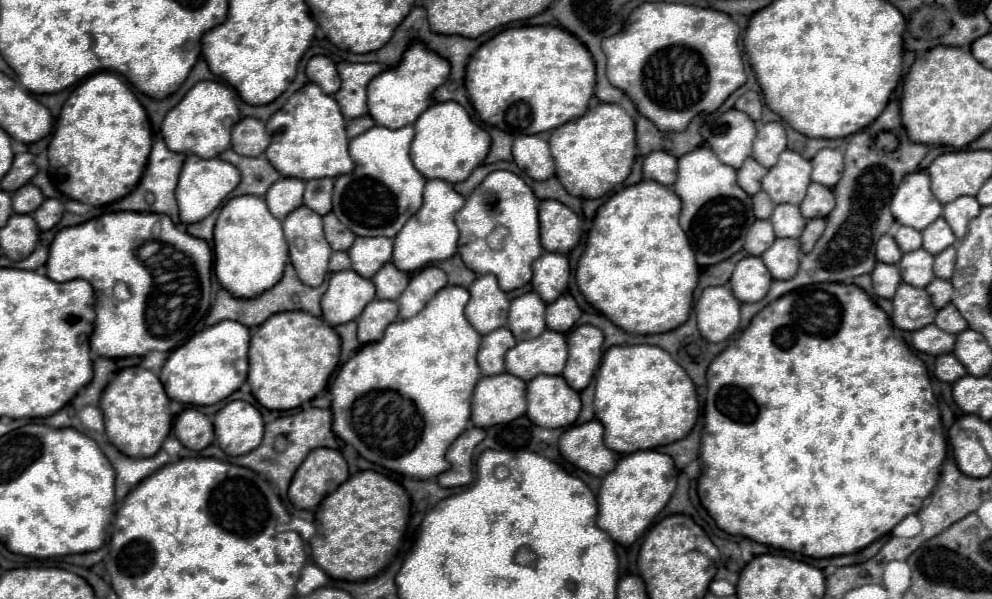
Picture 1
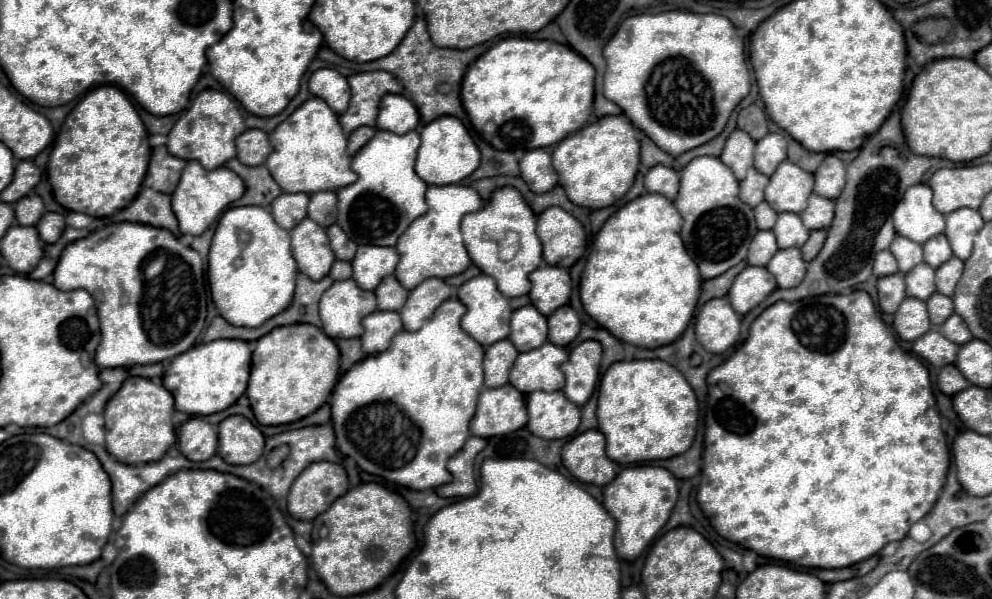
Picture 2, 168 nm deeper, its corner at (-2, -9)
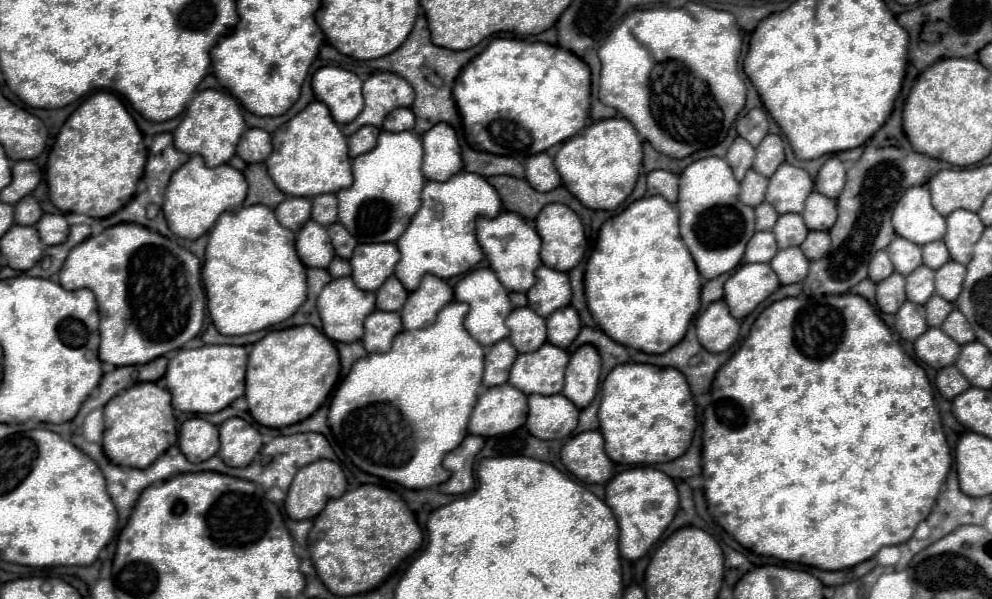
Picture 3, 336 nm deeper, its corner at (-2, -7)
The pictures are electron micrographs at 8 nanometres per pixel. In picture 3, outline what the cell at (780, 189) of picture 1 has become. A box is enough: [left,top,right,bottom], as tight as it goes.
[765,163,813,213]

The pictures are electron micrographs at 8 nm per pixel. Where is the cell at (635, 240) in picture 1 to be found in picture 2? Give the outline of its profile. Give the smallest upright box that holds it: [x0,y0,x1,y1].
[579,193,701,349]

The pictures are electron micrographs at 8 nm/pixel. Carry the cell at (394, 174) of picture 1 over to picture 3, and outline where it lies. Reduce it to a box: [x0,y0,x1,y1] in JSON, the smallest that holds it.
[337,131,425,243]

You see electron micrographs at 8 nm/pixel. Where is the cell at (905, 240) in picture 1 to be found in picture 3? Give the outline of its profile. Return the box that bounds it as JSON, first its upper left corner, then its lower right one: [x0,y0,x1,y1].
[887,237,923,275]

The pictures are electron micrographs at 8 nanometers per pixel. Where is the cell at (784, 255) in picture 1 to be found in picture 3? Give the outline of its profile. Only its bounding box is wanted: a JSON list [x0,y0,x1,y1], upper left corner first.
[771,247,809,285]

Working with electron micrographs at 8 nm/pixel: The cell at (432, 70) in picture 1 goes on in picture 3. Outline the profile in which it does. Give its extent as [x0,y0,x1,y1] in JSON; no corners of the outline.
[383,109,415,133]

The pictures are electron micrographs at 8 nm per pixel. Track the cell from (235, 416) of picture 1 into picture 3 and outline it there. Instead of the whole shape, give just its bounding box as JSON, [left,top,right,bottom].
[219,417,263,467]

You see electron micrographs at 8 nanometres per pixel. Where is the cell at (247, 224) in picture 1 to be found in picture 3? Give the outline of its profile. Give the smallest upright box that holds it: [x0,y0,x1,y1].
[201,205,307,335]

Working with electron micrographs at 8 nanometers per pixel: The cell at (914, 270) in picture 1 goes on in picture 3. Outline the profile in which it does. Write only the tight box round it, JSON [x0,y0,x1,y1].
[907,265,935,305]

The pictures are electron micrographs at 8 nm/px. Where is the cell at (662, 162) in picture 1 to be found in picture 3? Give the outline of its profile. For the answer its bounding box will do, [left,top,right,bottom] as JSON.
[647,171,679,203]

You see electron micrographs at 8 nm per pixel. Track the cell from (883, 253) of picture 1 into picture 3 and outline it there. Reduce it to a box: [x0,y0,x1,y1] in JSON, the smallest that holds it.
[869,251,893,283]

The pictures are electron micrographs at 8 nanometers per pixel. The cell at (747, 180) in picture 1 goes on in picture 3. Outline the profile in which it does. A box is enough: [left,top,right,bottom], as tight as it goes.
[739,169,769,207]

